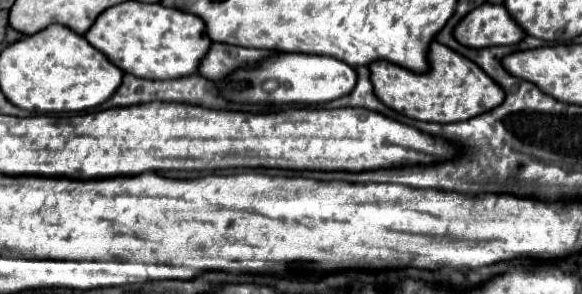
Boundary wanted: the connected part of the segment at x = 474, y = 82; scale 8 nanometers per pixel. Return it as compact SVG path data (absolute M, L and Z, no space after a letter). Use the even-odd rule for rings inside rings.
M437 41L429 45L427 61L429 69L425 73L413 73L387 61L373 61L369 65L369 71L373 73L371 83L375 89L375 97L401 115L431 123L467 121L475 115L491 111L505 99L503 89L473 61Z

